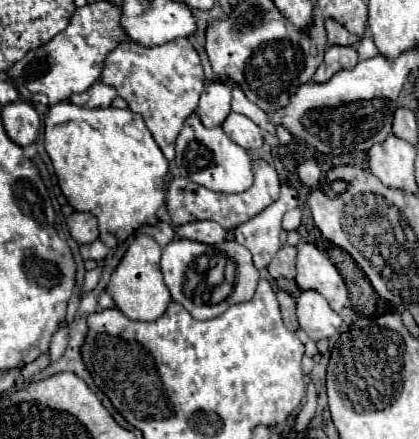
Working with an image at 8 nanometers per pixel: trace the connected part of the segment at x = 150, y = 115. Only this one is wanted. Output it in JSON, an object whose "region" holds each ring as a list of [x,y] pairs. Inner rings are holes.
{"region":[[[186,38],[170,40],[156,48],[142,48],[132,40],[124,40],[106,56],[100,80],[114,86],[128,102],[130,110],[144,118],[144,124],[150,128],[154,140],[158,140],[162,154],[172,162],[174,140],[182,128],[184,118],[196,110],[204,88],[204,72],[194,46]]]}

